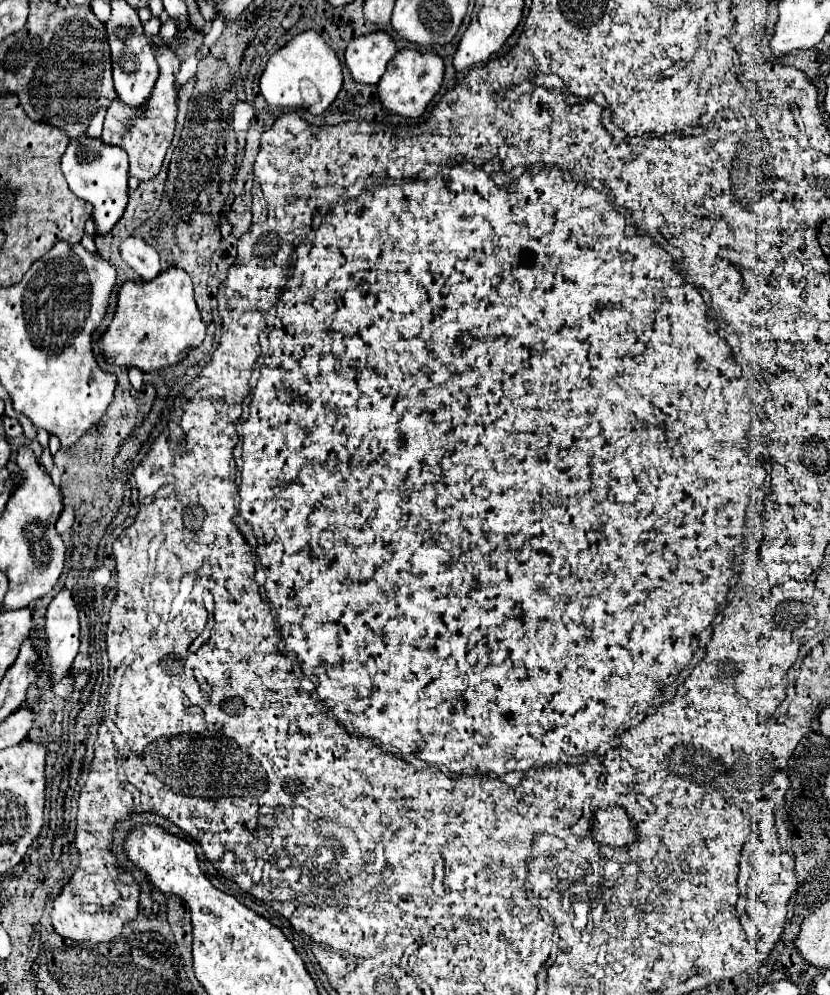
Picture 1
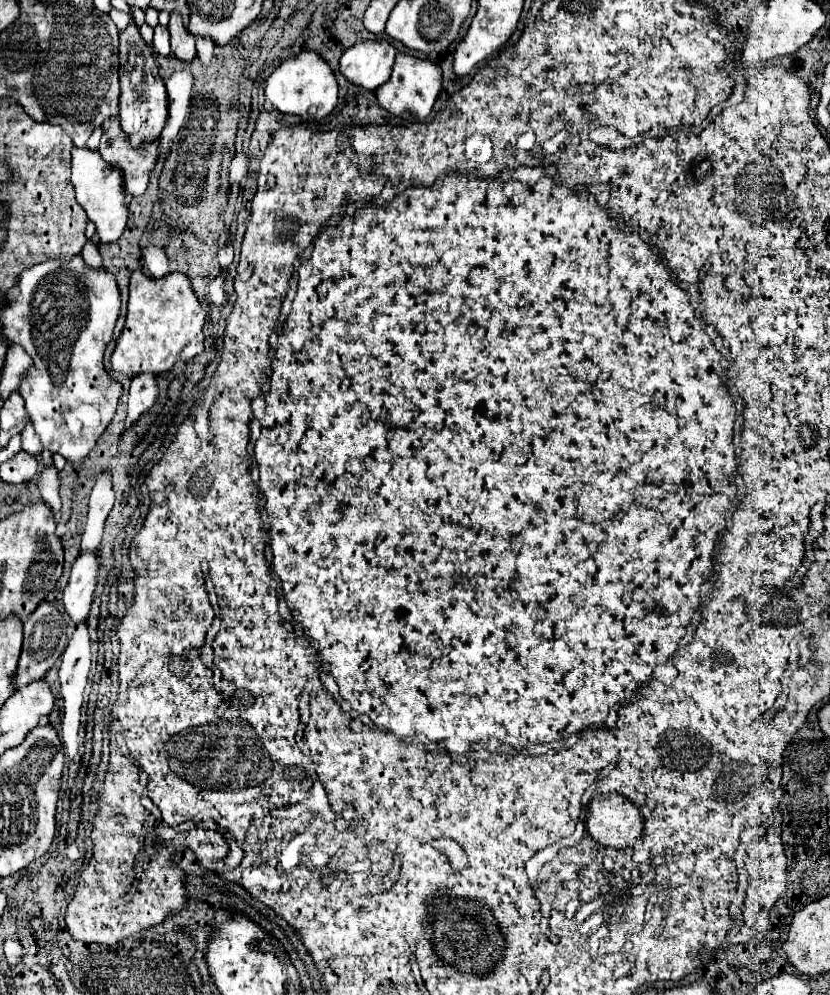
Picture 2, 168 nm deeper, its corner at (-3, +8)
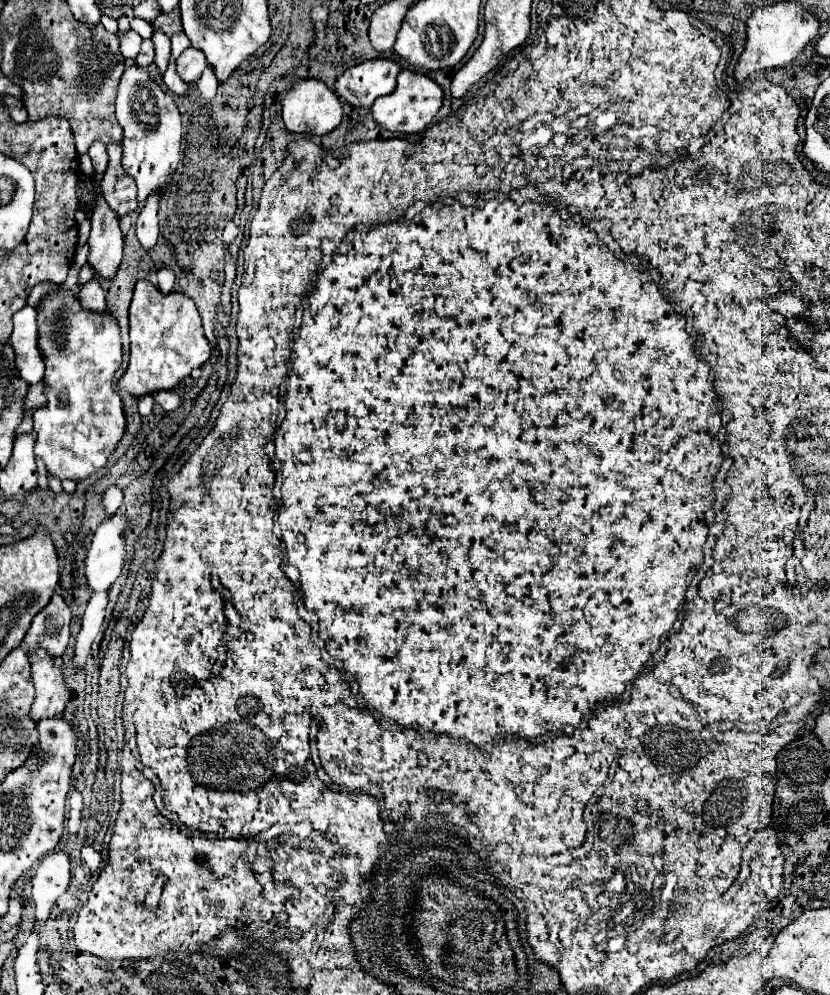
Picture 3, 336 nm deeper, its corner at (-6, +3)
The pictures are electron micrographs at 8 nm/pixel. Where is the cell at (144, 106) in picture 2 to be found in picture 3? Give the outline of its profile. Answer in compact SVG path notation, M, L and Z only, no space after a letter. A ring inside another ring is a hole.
M132 62L120 80L116 118L124 128L122 166L126 174L136 180L138 200L144 202L150 192L162 190L170 184L174 170L180 164L180 112L174 98L150 78L148 70Z

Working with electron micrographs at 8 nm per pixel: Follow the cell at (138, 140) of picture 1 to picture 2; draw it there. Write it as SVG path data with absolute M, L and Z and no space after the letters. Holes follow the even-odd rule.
M115 117L103 123L99 153L105 163L113 167L121 167L123 191L129 197L139 197L145 193L149 183L149 173L153 171L157 161L157 145L159 141L153 141L145 145L145 149L133 151L129 149L129 137L125 135L125 131L121 129Z

